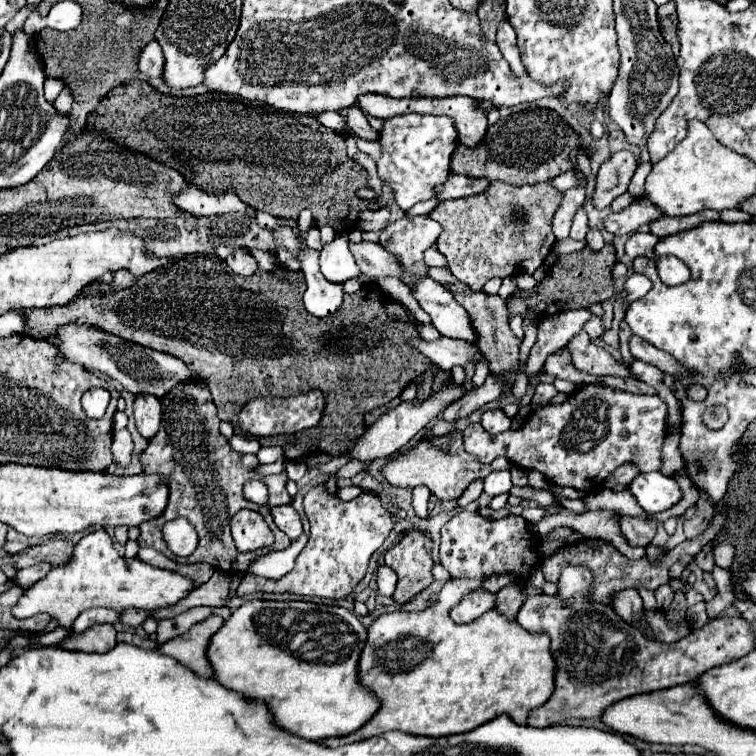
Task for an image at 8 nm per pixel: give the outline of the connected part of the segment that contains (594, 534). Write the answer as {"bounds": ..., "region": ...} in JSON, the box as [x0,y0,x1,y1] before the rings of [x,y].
{"bounds":[564,511,644,560],"region":[[[590,511],[582,515],[564,515],[564,527],[570,527],[578,531],[582,537],[590,539],[602,539],[606,543],[612,543],[623,555],[630,560],[644,557],[644,547],[632,547],[626,543],[626,539],[620,533],[618,527],[618,515],[612,511]]]}

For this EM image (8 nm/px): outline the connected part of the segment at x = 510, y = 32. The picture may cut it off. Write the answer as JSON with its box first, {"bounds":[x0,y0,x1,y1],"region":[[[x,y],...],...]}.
{"bounds":[496,15,526,75],"region":[[[504,15],[504,19],[502,19],[502,23],[498,25],[496,45],[498,45],[498,49],[502,51],[504,59],[508,61],[510,69],[512,69],[516,75],[524,75],[526,69],[524,69],[524,65],[522,65],[522,61],[520,61],[520,51],[518,51],[518,47],[516,47],[516,31],[510,27],[506,15]]]}

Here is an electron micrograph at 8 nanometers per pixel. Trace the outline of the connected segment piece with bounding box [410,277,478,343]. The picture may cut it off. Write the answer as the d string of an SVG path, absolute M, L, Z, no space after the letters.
M430 277L419 280L412 287L411 293L418 299L420 307L426 309L426 313L432 319L432 325L438 329L442 337L464 339L464 341L476 343L478 335L474 335L470 317L454 301L454 297L450 295L446 287L432 281Z

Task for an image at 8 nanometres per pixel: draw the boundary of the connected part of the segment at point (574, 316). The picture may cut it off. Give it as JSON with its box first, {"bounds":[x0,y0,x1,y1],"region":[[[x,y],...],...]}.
{"bounds":[526,309,592,375],"region":[[[576,309],[576,311],[566,311],[562,315],[546,317],[538,323],[538,339],[530,351],[528,363],[526,363],[526,373],[534,375],[546,361],[546,357],[562,347],[568,345],[568,341],[578,335],[584,327],[584,323],[592,317],[588,309]]]}

